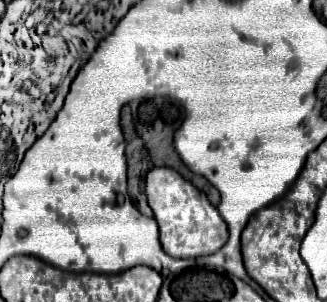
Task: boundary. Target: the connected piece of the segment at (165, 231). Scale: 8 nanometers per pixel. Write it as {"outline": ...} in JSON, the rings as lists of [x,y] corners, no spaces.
{"outline":[[[152,168],[146,174],[146,196],[160,226],[160,244],[174,258],[200,258],[218,252],[228,242],[228,226],[204,192],[196,190],[172,168]]]}

